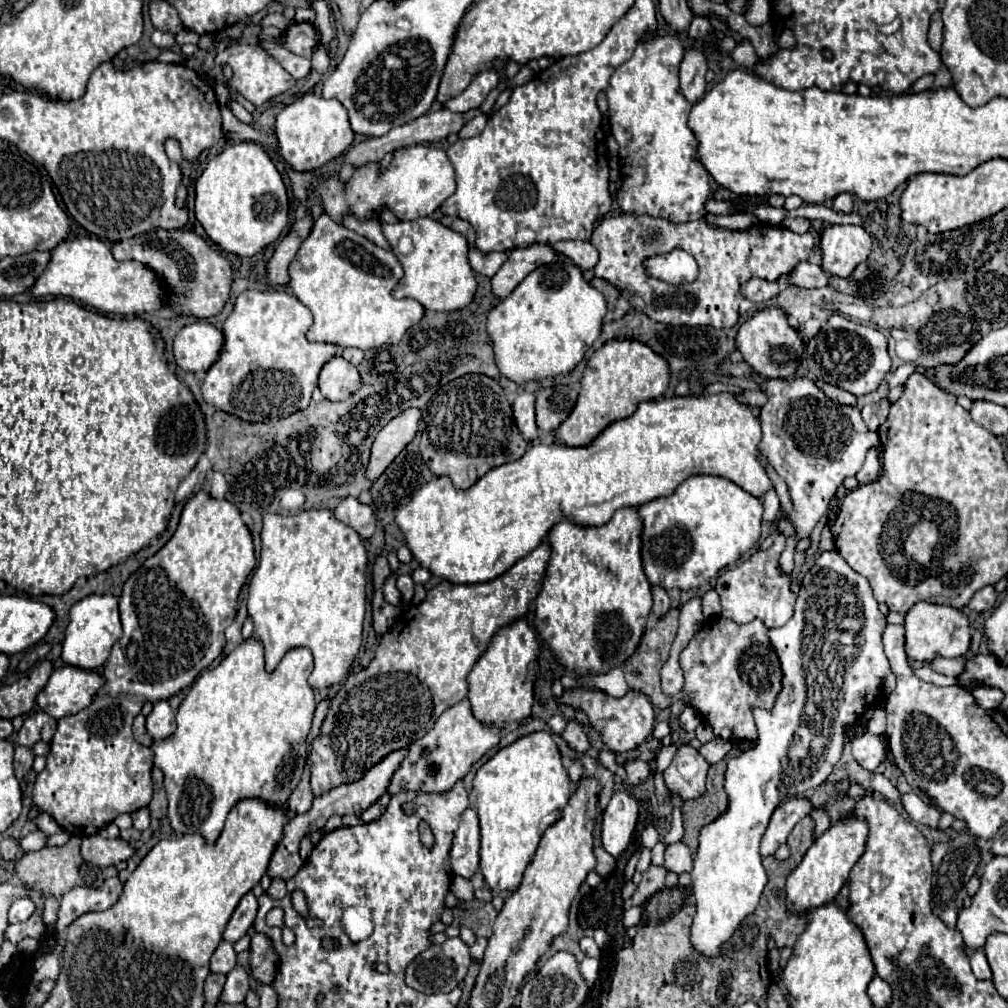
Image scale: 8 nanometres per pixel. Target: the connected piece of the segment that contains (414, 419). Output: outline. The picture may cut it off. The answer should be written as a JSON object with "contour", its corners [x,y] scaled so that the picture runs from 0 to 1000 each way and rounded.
{"contour":[[[404,405],[374,431],[362,466],[364,476],[372,478],[382,468],[382,464],[392,456],[392,452],[410,437],[410,433],[414,431],[416,415],[418,409],[414,405]]]}

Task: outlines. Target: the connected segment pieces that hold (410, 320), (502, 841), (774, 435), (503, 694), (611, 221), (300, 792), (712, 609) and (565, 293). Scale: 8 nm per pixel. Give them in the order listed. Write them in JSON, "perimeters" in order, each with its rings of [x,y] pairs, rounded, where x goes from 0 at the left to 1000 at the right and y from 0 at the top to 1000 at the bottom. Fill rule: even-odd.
{"perimeters":[[[[322,210],[314,216],[311,230],[291,256],[287,274],[289,290],[313,315],[305,329],[307,339],[326,339],[338,345],[352,343],[356,347],[396,341],[402,329],[422,313],[422,306],[416,300],[388,294],[400,276],[400,264],[394,254],[328,218]]],[[[529,726],[525,730],[515,732],[507,740],[497,742],[489,752],[485,752],[471,768],[469,788],[473,790],[473,808],[477,817],[477,843],[475,843],[475,863],[483,875],[483,879],[491,885],[509,885],[515,881],[519,865],[527,855],[539,825],[557,812],[557,804],[561,802],[566,790],[566,776],[557,758],[557,748],[543,726]]],[[[723,353],[713,359],[711,369],[731,375],[747,373],[751,381],[757,383],[757,391],[761,393],[761,399],[753,409],[753,419],[757,427],[753,448],[781,478],[787,498],[785,520],[789,524],[789,530],[781,534],[779,546],[773,552],[773,565],[777,569],[783,569],[787,565],[789,540],[795,534],[805,532],[805,526],[818,510],[824,494],[828,492],[836,476],[852,468],[862,444],[872,442],[872,433],[858,423],[854,409],[848,403],[834,403],[826,399],[809,383],[809,379],[799,373],[789,373],[787,377],[755,375],[745,367],[741,359],[725,359]]],[[[513,615],[497,623],[483,647],[475,653],[471,663],[463,671],[463,694],[467,698],[469,710],[481,720],[491,720],[499,724],[505,716],[517,716],[527,708],[529,700],[529,677],[533,665],[535,641],[529,625],[521,615]]],[[[608,212],[598,216],[586,234],[586,242],[594,248],[594,260],[588,266],[590,274],[600,276],[604,282],[616,288],[630,308],[656,321],[707,325],[725,325],[731,321],[733,300],[737,298],[733,290],[735,282],[745,276],[761,276],[767,280],[773,274],[783,272],[793,260],[803,258],[809,246],[805,230],[789,232],[779,224],[751,220],[743,228],[719,228],[703,222],[697,216],[668,222],[658,216],[632,212]],[[644,228],[652,228],[654,234],[650,238],[642,236]],[[668,246],[678,246],[691,258],[693,274],[689,280],[682,284],[666,284],[640,272],[636,260],[642,254],[662,252]]],[[[303,760],[303,768],[301,768],[299,776],[287,792],[287,802],[293,804],[295,808],[301,808],[309,802],[309,796],[311,796],[311,786],[309,786],[309,780],[307,780],[307,760]]],[[[703,583],[697,593],[695,593],[695,603],[697,603],[697,611],[699,613],[709,613],[715,607],[715,599],[713,599],[713,589],[709,587],[709,583]]],[[[553,258],[529,268],[483,312],[481,323],[495,369],[513,381],[566,371],[594,335],[600,310],[598,292],[564,258]]]]}

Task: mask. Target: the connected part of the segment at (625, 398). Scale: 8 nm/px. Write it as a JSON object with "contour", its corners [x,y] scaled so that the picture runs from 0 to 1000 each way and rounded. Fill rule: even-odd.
{"contour":[[[608,335],[602,337],[582,359],[576,375],[574,397],[564,415],[553,425],[553,438],[561,442],[580,442],[586,438],[604,419],[622,415],[638,397],[654,395],[664,381],[664,363],[658,353],[648,349],[634,337]]]}

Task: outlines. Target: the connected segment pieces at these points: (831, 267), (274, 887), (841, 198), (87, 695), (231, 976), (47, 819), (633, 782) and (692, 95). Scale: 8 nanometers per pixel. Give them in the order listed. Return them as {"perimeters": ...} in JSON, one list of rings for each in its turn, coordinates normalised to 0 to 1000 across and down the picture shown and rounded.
{"perimeters":[[[[822,224],[814,232],[814,266],[832,276],[842,276],[848,264],[860,258],[864,234],[854,224]]],[[[271,871],[269,873],[269,879],[265,883],[265,887],[269,891],[281,891],[285,887],[285,881],[283,881],[283,873],[281,871]]],[[[832,192],[826,198],[826,208],[832,212],[844,212],[846,210],[846,194],[844,192]]],[[[63,661],[53,665],[47,681],[37,690],[37,698],[43,706],[59,714],[86,702],[102,679],[102,671],[94,665]]],[[[233,958],[233,962],[229,962],[225,966],[221,984],[217,988],[217,994],[221,996],[237,996],[243,992],[243,986],[247,982],[247,966],[241,958]]],[[[47,807],[39,808],[39,810],[35,812],[34,816],[39,823],[43,824],[47,828],[55,827],[60,822],[57,815],[55,815],[55,813]]],[[[628,754],[628,756],[620,758],[620,766],[622,766],[624,780],[632,780],[644,772],[646,762],[644,762],[644,756],[640,756],[640,754]]],[[[686,48],[680,54],[676,67],[674,67],[676,91],[686,103],[693,101],[699,93],[699,71],[701,71],[701,62],[699,62],[697,50]]]]}

